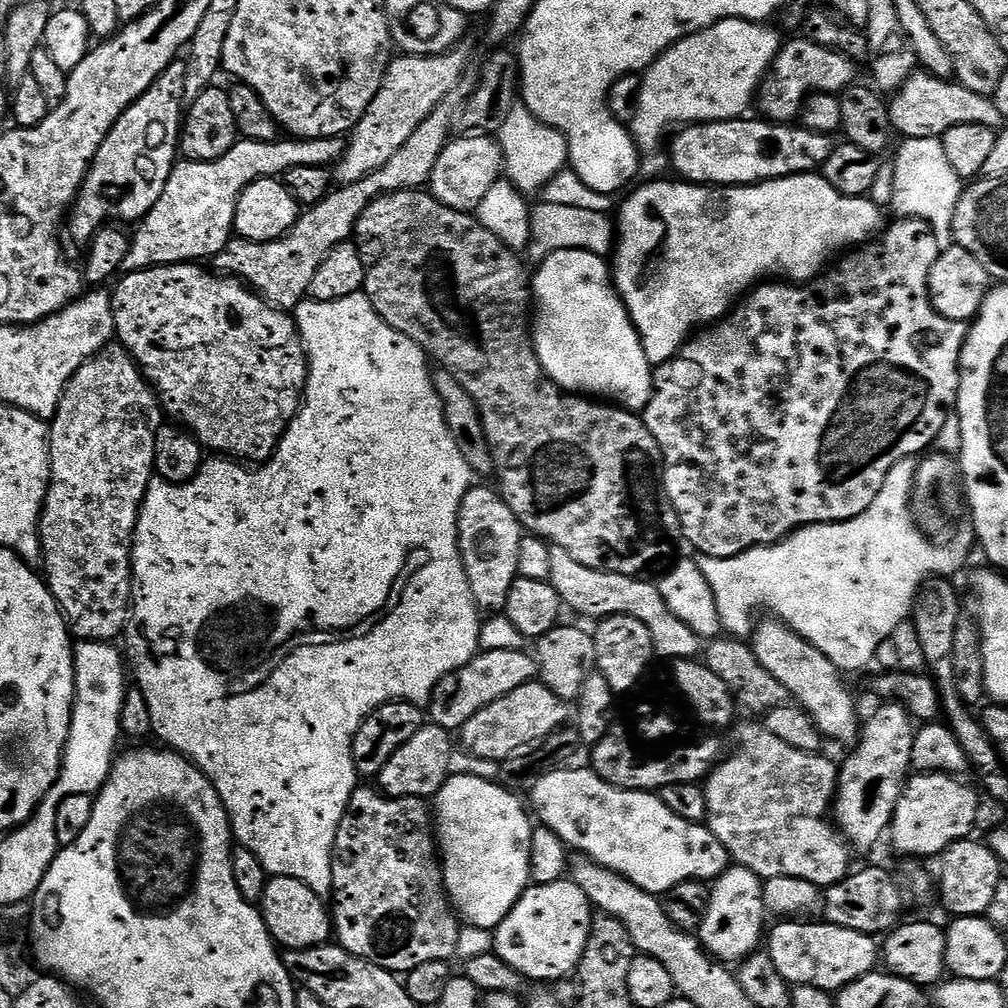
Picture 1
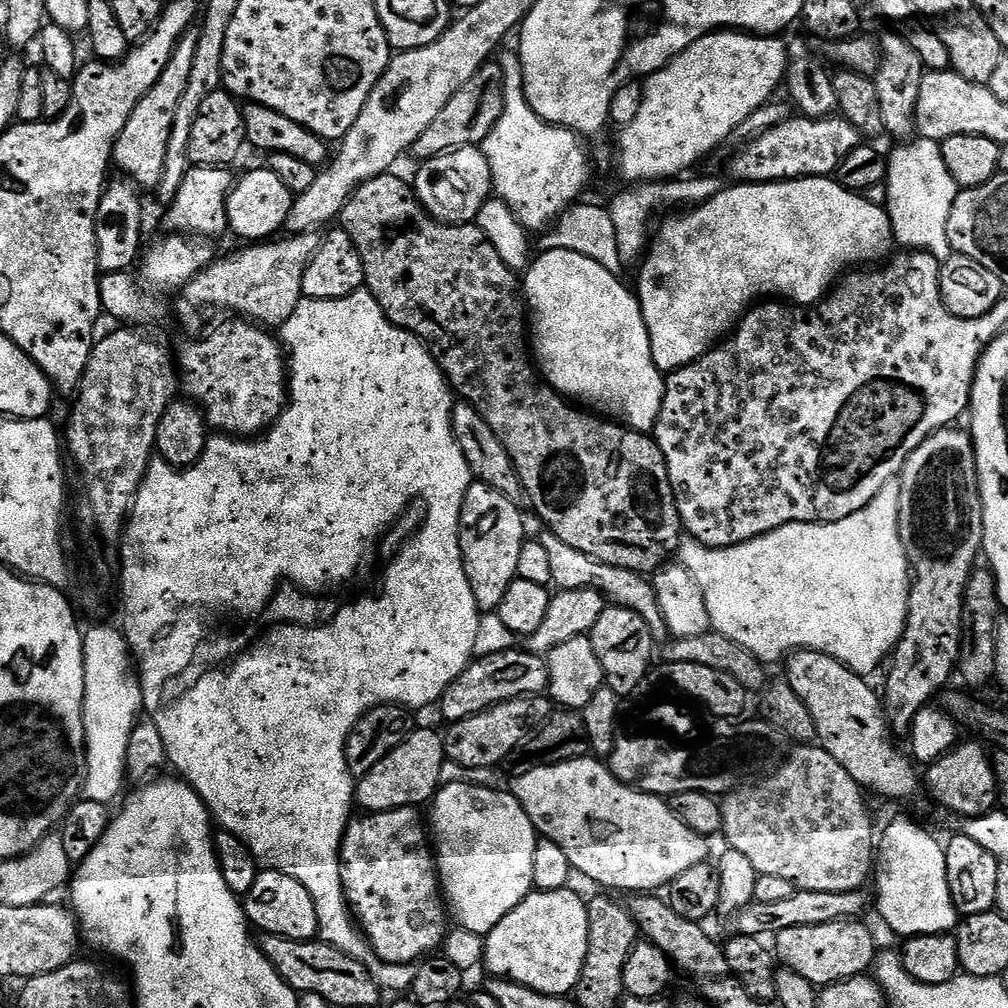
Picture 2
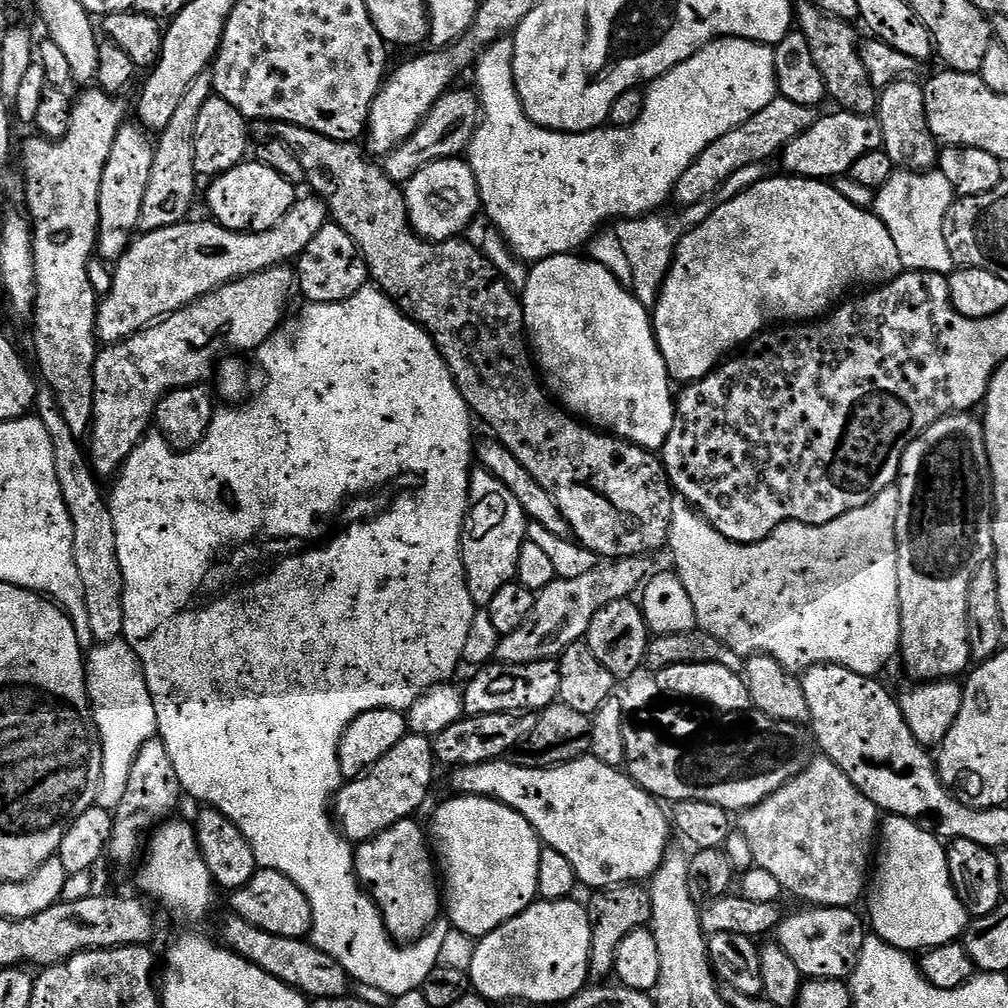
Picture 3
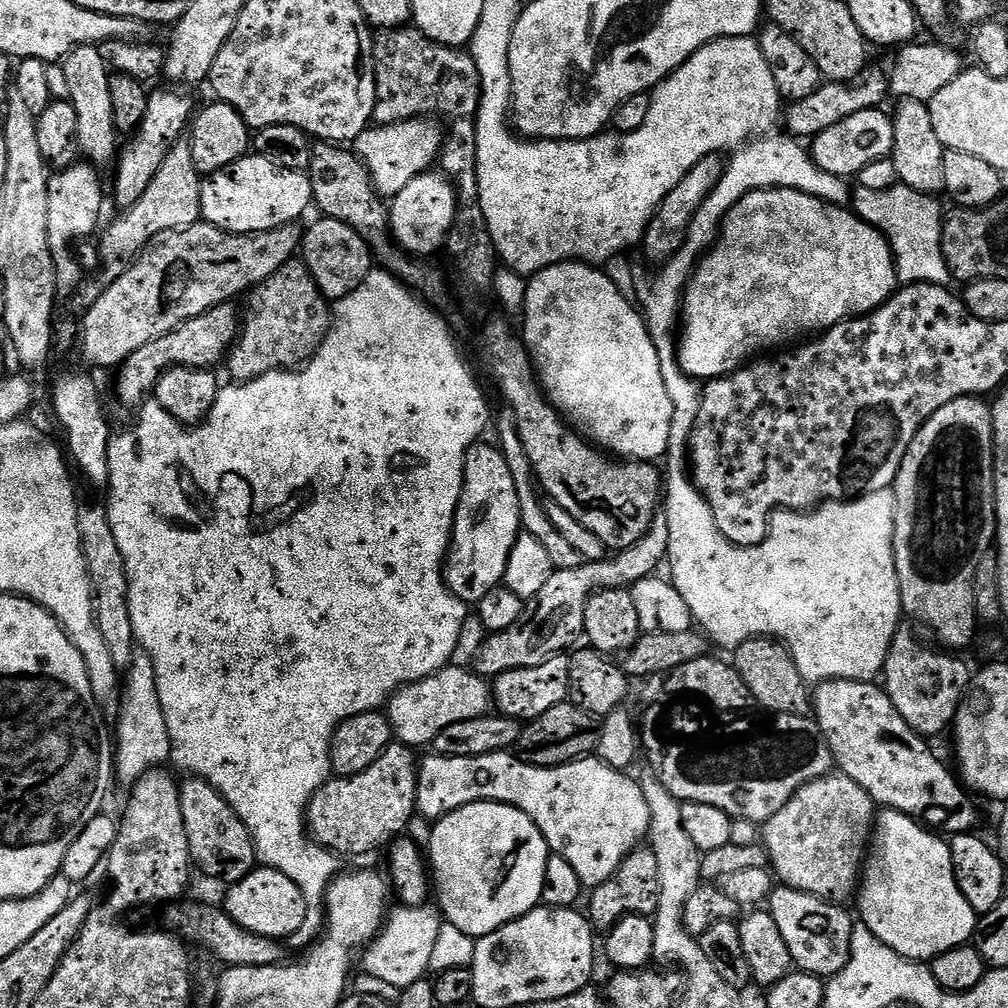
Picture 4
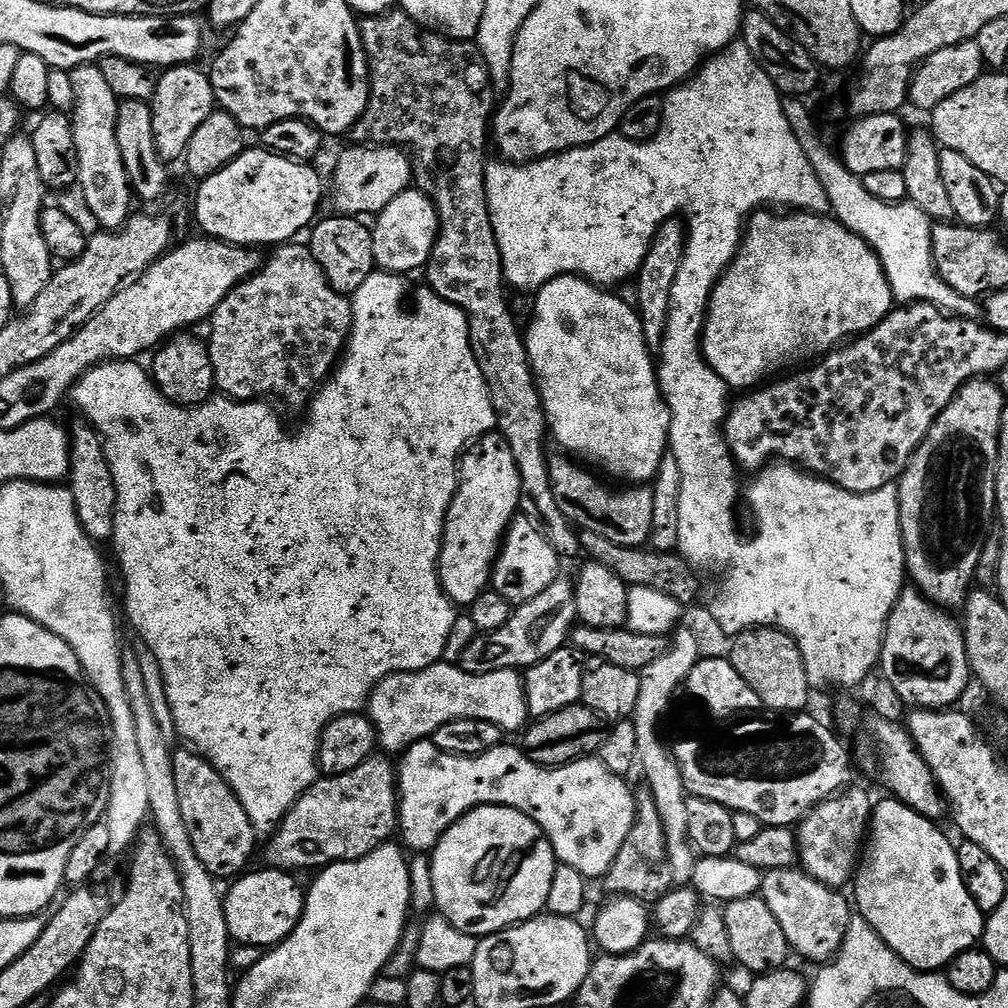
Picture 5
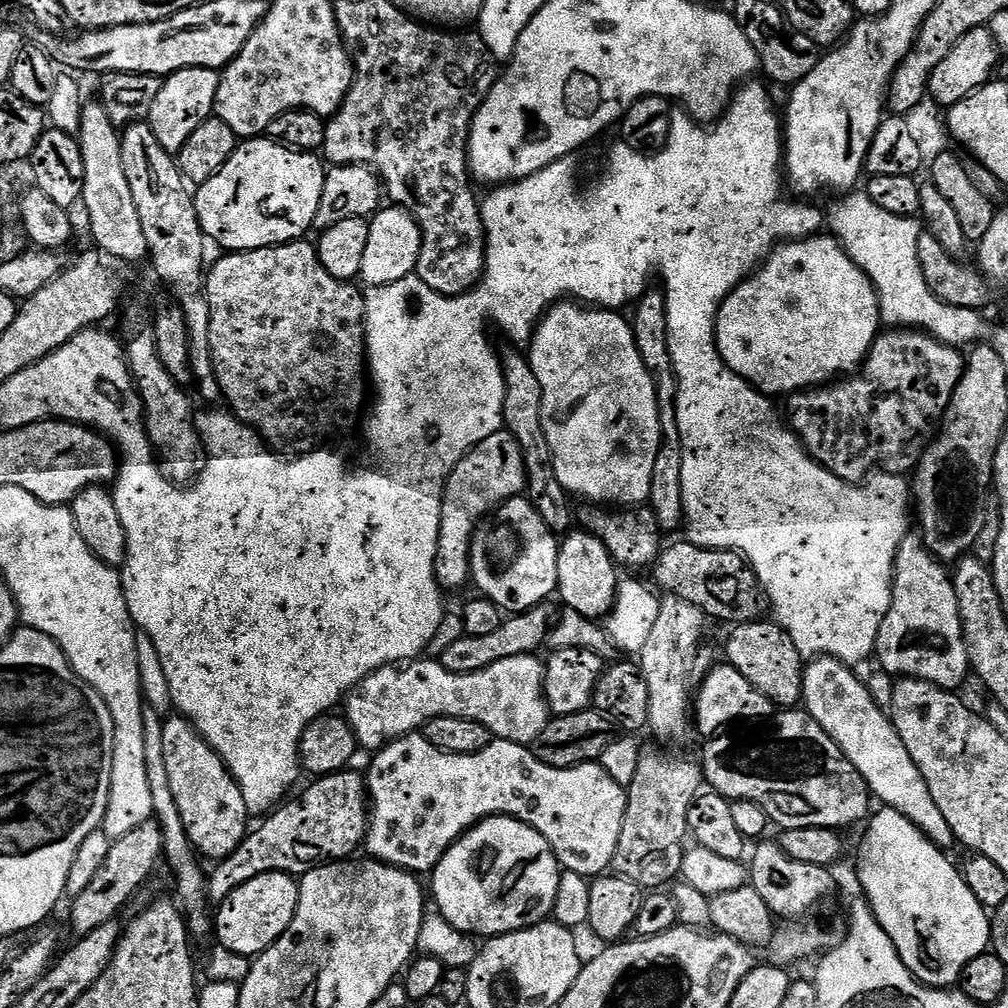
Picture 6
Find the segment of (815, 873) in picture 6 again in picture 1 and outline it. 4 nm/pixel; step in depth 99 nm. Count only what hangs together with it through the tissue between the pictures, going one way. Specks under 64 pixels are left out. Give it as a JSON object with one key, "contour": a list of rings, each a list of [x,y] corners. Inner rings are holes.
{"contour":[[[792,918],[780,922],[776,929],[766,936],[766,950],[778,966],[778,974],[789,985],[805,984],[818,986],[833,994],[858,978],[877,971],[882,952],[875,936],[867,936],[858,930],[846,930],[827,922],[820,924],[800,924],[799,919]]]}

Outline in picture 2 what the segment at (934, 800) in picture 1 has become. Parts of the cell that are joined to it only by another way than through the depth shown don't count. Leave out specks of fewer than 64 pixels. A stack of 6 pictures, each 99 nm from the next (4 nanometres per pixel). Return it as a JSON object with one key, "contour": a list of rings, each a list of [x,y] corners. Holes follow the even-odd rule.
{"contour":[[[957,743],[942,759],[927,765],[928,792],[948,812],[957,812],[957,817],[985,816],[997,807],[996,779],[989,749],[980,744]]]}

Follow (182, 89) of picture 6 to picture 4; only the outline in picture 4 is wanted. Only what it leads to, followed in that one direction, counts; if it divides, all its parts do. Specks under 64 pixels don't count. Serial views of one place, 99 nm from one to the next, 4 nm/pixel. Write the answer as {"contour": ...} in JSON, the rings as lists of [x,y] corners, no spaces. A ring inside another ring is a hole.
{"contour":[[[167,87],[153,91],[148,98],[146,106],[146,118],[143,124],[136,129],[132,140],[128,145],[121,147],[118,152],[118,159],[115,161],[116,181],[112,184],[112,192],[116,195],[117,209],[123,210],[134,206],[146,186],[150,186],[150,178],[158,174],[158,166],[162,166],[162,158],[171,150],[173,143],[185,135],[190,121],[194,116],[194,107],[184,96],[175,96]]]}

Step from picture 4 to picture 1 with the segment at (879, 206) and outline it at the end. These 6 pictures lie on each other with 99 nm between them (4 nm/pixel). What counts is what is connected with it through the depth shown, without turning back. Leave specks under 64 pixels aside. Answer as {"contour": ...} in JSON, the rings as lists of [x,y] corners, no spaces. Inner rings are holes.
{"contour":[[[914,138],[904,140],[901,145],[896,152],[896,165],[890,169],[893,182],[891,207],[897,208],[901,217],[925,220],[934,230],[934,238],[938,238],[941,249],[953,247],[952,219],[958,206],[962,182],[946,159],[942,142],[939,138]]]}

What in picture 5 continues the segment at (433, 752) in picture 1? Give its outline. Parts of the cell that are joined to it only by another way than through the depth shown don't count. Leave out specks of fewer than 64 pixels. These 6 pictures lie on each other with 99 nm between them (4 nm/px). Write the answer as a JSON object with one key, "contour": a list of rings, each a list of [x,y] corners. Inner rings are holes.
{"contour":[[[374,754],[346,774],[324,776],[317,779],[296,799],[296,805],[286,813],[275,832],[271,833],[268,844],[267,863],[277,870],[312,868],[319,870],[329,864],[350,862],[370,854],[379,844],[391,841],[398,828],[400,801],[398,799],[398,768],[384,754]]]}

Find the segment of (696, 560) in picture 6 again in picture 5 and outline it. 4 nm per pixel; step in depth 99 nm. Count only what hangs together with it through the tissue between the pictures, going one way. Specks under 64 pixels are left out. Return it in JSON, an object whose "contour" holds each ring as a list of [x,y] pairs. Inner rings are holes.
{"contour":[[[581,531],[578,537],[583,555],[588,555],[587,559],[591,563],[606,566],[606,570],[612,570],[614,574],[618,574],[618,578],[622,578],[624,584],[634,588],[646,586],[650,590],[662,590],[666,594],[670,594],[670,598],[674,598],[681,606],[688,606],[688,604],[695,602],[696,595],[700,592],[700,584],[696,581],[697,573],[693,571],[688,561],[676,552],[653,552],[644,546],[639,548],[618,546],[614,542],[610,542],[610,538],[602,538],[602,534],[594,534],[593,532]]]}

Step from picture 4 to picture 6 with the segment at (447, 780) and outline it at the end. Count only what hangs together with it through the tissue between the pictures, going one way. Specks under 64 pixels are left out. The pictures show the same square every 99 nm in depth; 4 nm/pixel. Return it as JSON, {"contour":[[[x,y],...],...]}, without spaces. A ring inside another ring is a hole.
{"contour":[[[422,734],[399,736],[371,759],[372,765],[366,771],[370,801],[366,852],[368,848],[367,855],[383,864],[393,864],[413,874],[431,873],[448,847],[474,825],[490,816],[512,816],[538,830],[538,834],[550,842],[561,869],[589,878],[611,869],[614,850],[618,850],[618,834],[622,834],[628,793],[598,762],[580,764],[576,768],[555,768],[543,764],[531,747],[498,739],[493,739],[480,752],[455,756],[430,746]]]}

